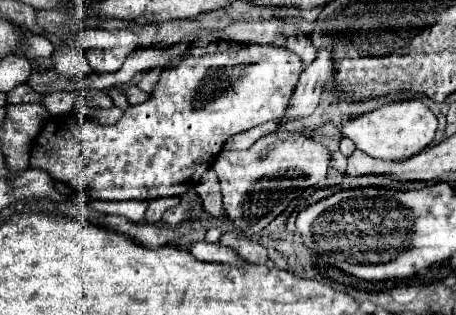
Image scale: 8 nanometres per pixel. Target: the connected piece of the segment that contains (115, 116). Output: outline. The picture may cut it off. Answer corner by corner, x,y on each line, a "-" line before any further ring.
117,106
109,108
109,110
103,110
103,108
91,108
91,120
101,124
101,126
111,126
115,124
119,118
123,116
123,110
119,110

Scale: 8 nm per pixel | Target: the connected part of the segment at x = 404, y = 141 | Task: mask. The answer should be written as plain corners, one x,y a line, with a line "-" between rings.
411,98
411,100
395,100
371,112
347,118
337,128
343,138
353,140
353,144
371,158
405,160
417,154
423,146
431,144
437,130
437,118
421,98

